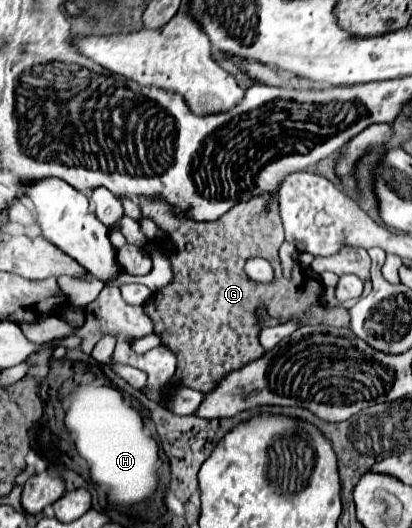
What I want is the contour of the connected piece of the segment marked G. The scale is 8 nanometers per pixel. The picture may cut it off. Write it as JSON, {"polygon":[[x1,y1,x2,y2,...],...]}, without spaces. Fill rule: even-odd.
{"polygon":[[265,197,239,203,213,223,177,219,171,215,169,205,161,203,161,199,141,201,141,211,167,233,167,239,153,241,153,247,159,247,165,253,175,273,169,287,147,299,145,313,151,317,155,333,163,339,163,345,177,355,177,375,183,377,187,387,209,393,227,373,241,369,265,353,259,351,257,309,261,305,265,307,267,315,277,317,283,323,303,317,305,323,325,323,335,327,349,325,347,309,329,309,317,305,323,285,311,269,295,265,291,281,281,275,277,251,283,243,283,225,277,207,269,207],[169,243,173,243,177,249,165,249],[187,243,193,245,191,251,185,249],[251,257,263,257,271,263,275,273,271,283,257,283,245,275,243,267]]}

